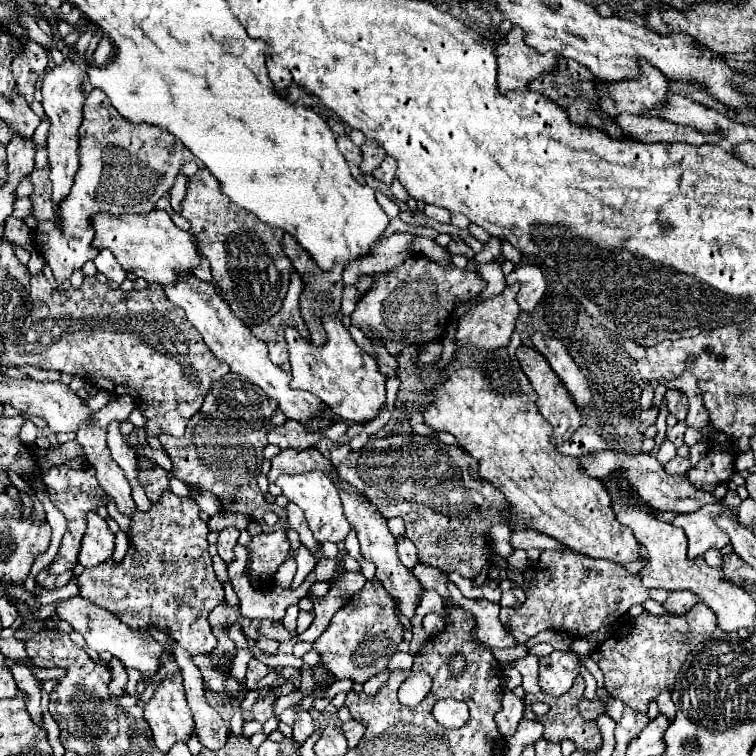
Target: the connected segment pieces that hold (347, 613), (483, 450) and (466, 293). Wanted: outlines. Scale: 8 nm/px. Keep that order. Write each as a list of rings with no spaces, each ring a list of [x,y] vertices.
[[[376,579],[366,581],[362,591],[332,617],[328,629],[314,641],[314,649],[320,653],[330,675],[362,685],[376,673],[384,671],[390,657],[396,653],[396,647],[404,641],[404,625],[398,615],[396,603],[384,585]]]
[[[460,347],[450,359],[450,363],[446,363],[442,373],[442,383],[424,389],[424,395],[434,397],[434,401],[422,405],[422,417],[432,429],[444,429],[452,433],[458,439],[458,445],[480,463],[478,475],[484,481],[492,483],[496,489],[500,489],[512,505],[508,513],[502,513],[512,521],[512,525],[524,521],[528,529],[556,537],[570,549],[594,559],[608,559],[626,565],[628,561],[640,557],[640,545],[632,531],[616,519],[604,483],[586,475],[578,457],[566,457],[556,449],[556,445],[552,445],[552,427],[546,425],[544,417],[536,407],[536,391],[520,369],[518,359],[510,357],[506,347],[500,347],[496,351]]]
[[[412,255],[400,267],[374,275],[374,283],[352,313],[352,325],[358,325],[368,337],[384,341],[390,355],[396,355],[410,343],[422,345],[440,339],[444,333],[444,325],[440,323],[448,321],[456,303],[476,299],[484,287],[486,281],[478,273],[454,269],[452,265],[442,267],[428,257]]]

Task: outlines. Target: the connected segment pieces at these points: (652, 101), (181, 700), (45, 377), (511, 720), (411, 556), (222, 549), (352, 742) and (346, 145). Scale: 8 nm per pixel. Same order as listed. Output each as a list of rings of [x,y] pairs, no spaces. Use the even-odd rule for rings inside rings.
[[[640,63],[642,75],[630,81],[616,81],[608,85],[606,93],[598,91],[598,105],[610,117],[618,117],[622,113],[650,113],[666,105],[666,97],[670,93],[668,79],[660,73],[660,69],[650,63]]]
[[[168,675],[156,687],[152,699],[144,703],[144,719],[148,721],[154,743],[162,753],[176,741],[188,741],[194,729],[194,719],[184,697],[180,675]]]
[[[32,366],[17,367],[28,377],[36,381],[58,381],[60,380],[61,373],[58,371],[45,371],[42,369],[34,368]]]
[[[512,691],[504,693],[502,709],[496,713],[496,725],[504,739],[510,739],[516,731],[518,721],[524,717],[524,701],[516,697]]]
[[[402,535],[402,537],[396,537],[396,549],[398,549],[398,557],[404,563],[404,567],[408,567],[412,571],[412,567],[418,561],[418,553],[416,553],[414,543],[406,535]]]
[[[226,527],[218,533],[218,555],[224,559],[224,563],[232,563],[234,561],[234,551],[232,547],[238,541],[238,529],[236,527]]]
[[[346,721],[344,725],[342,725],[342,731],[344,731],[344,735],[346,735],[346,739],[348,739],[348,747],[350,749],[354,749],[356,745],[358,745],[358,741],[362,739],[362,735],[364,735],[364,729],[366,729],[366,723],[364,721]]]
[[[344,135],[344,137],[338,137],[336,143],[338,143],[338,149],[342,151],[342,155],[344,155],[344,159],[346,159],[348,163],[360,165],[360,161],[362,161],[360,147],[356,147],[356,145],[350,141],[350,137],[346,137],[346,135]]]

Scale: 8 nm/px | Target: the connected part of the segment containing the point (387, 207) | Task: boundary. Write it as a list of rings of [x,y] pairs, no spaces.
[[[376,191],[376,201],[378,201],[378,205],[384,209],[384,213],[386,213],[390,219],[396,219],[396,217],[398,217],[400,207],[398,207],[388,195],[384,195],[382,191]]]

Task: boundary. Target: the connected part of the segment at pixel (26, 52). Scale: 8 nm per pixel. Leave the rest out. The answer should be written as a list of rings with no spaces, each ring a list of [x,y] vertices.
[[[28,41],[22,47],[22,53],[16,53],[16,57],[12,61],[12,73],[14,73],[20,95],[28,103],[34,101],[36,81],[46,71],[46,67],[48,67],[48,51],[42,49],[34,41]]]

